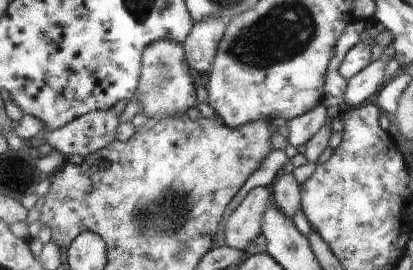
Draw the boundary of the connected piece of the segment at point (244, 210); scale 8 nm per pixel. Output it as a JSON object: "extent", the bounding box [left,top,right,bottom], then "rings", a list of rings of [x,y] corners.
{"extent":[224,187,272,252],"rings":[[[268,187],[252,188],[228,218],[224,228],[224,244],[244,252],[246,246],[260,234],[260,218],[272,202]]]}

